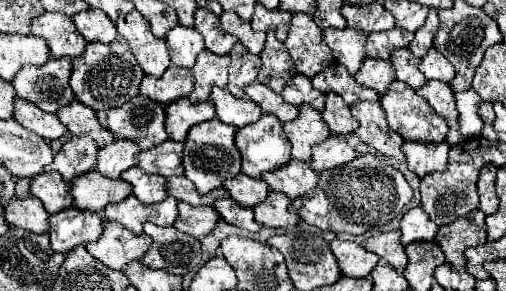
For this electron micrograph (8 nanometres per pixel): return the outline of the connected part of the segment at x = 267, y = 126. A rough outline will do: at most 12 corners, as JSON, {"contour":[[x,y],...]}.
{"contour":[[264,113],[236,131],[242,173],[260,177],[290,161],[280,119]]}

